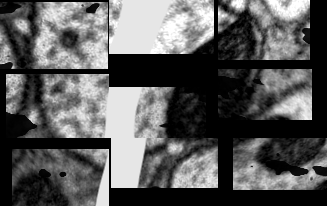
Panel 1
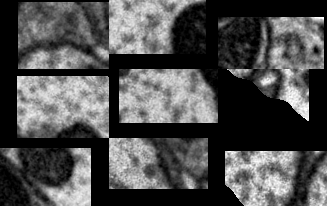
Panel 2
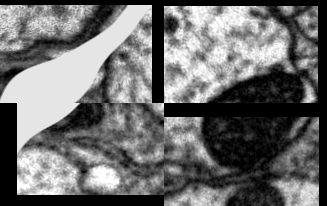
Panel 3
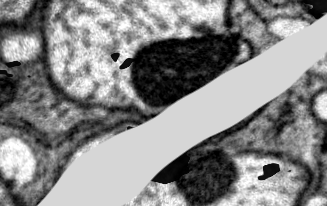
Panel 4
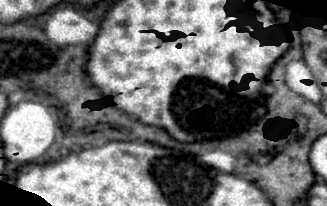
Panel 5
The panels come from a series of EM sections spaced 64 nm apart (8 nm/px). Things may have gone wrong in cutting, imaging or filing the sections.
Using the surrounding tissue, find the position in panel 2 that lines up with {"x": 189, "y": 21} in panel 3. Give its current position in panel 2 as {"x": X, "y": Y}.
{"x": 131, "y": 80}

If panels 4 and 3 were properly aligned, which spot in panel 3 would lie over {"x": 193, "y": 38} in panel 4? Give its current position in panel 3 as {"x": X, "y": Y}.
{"x": 256, "y": 79}

